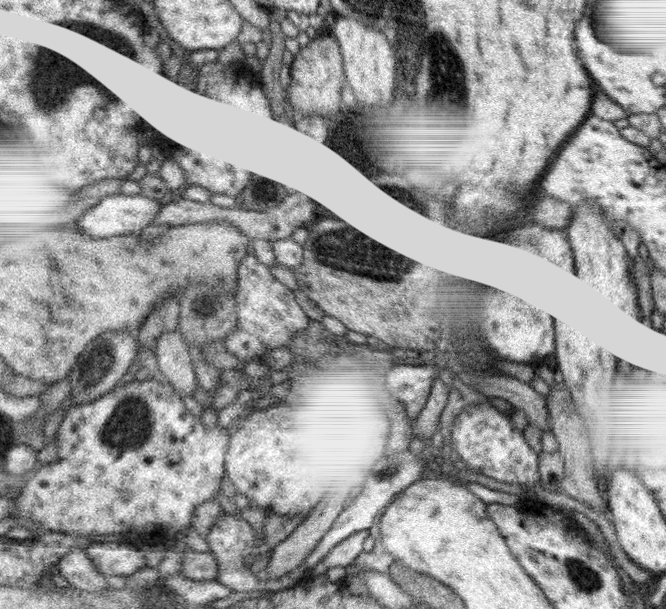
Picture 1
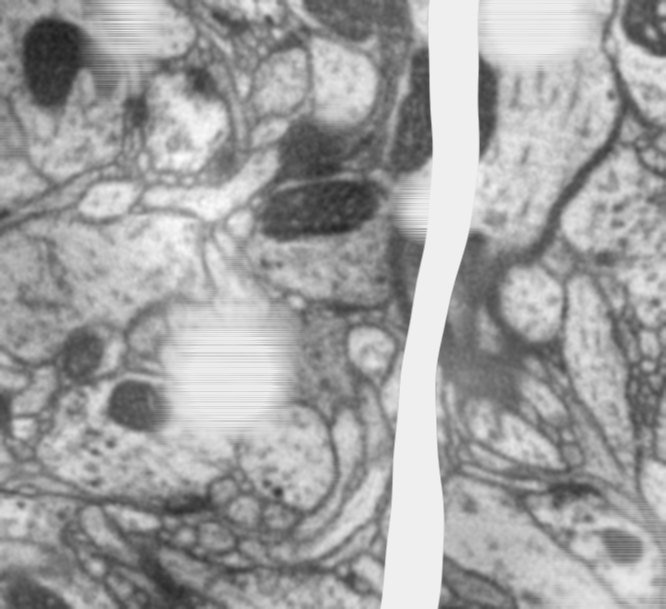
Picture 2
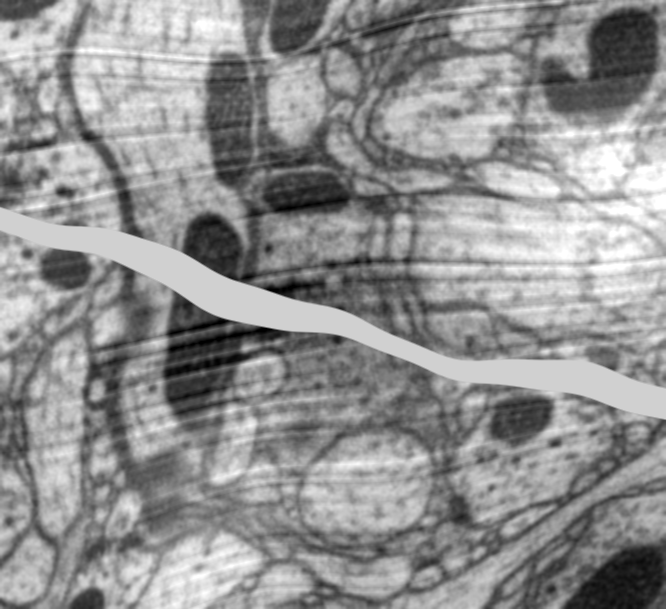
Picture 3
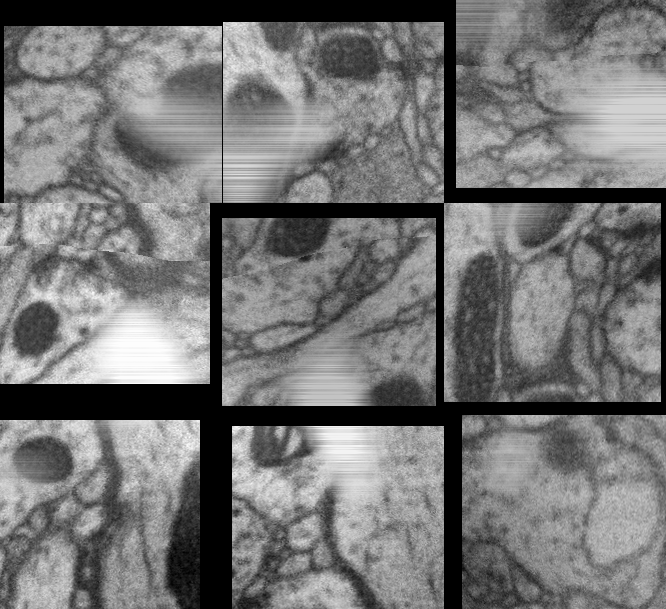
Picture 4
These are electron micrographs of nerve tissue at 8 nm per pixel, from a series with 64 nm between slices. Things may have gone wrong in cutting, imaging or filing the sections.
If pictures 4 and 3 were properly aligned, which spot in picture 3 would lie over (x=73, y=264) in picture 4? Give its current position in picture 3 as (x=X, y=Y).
(x=115, y=546)

